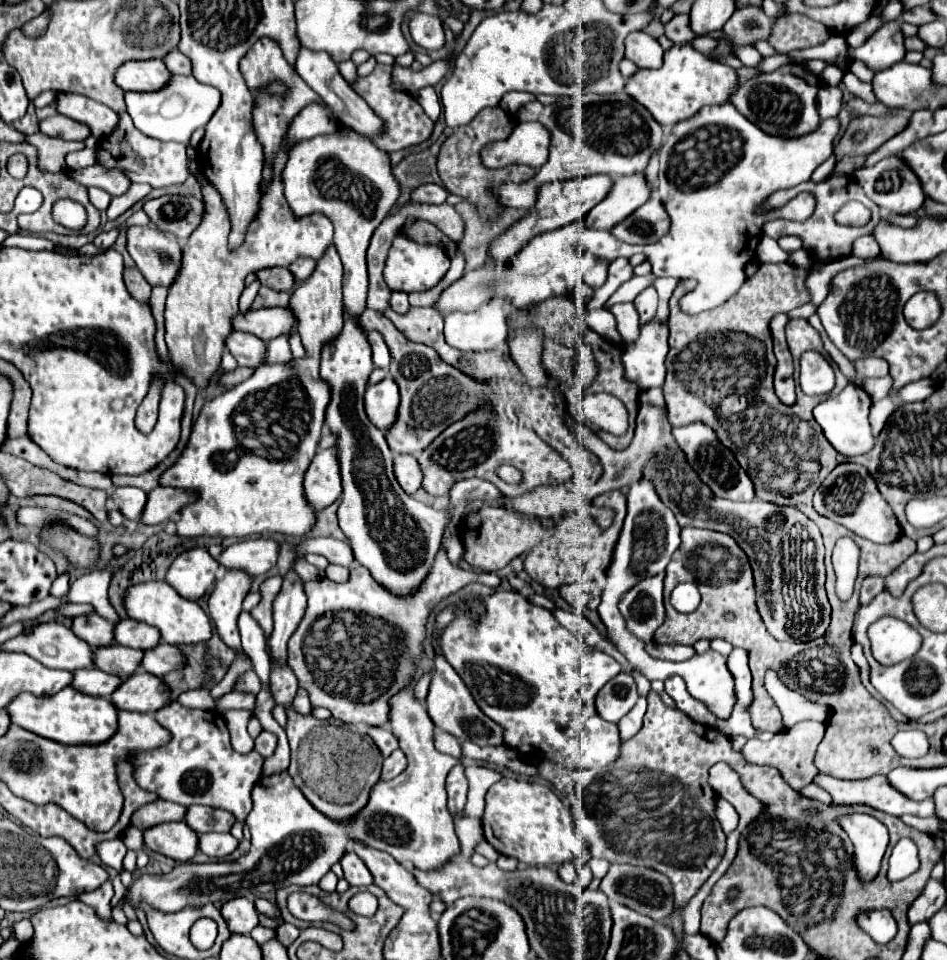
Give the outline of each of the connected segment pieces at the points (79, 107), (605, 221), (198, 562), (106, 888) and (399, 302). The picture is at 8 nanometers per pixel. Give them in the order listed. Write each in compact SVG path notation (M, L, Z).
M59 93L57 103L59 113L77 119L85 125L91 125L91 135L99 139L108 136L119 122L119 113L115 113L103 103L91 101L89 97L77 93Z
M641 175L615 177L611 193L591 209L581 223L587 229L613 229L619 225L629 213L639 209L651 197L651 189Z
M193 547L173 561L167 583L173 585L179 595L197 601L215 583L219 567L219 561L209 555L207 547Z
M108 880L100 888L92 892L83 893L79 900L92 906L103 920L112 920L110 901L114 896L112 882Z
M393 291L391 293L390 306L397 313L406 313L410 308L408 294L402 291Z

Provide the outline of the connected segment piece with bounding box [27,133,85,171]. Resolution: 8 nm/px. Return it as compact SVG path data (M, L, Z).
M43 133L29 135L27 143L33 143L39 149L39 167L43 171L63 171L65 155L85 147L83 141L65 141L59 137L47 137Z

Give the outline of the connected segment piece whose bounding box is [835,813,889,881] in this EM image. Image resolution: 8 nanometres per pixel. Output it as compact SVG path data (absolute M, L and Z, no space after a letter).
M847 813L835 819L855 845L855 869L863 881L879 873L883 853L889 843L887 827L871 815Z

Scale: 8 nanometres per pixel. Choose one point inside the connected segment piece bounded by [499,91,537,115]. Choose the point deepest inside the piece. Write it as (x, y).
(514, 100)

